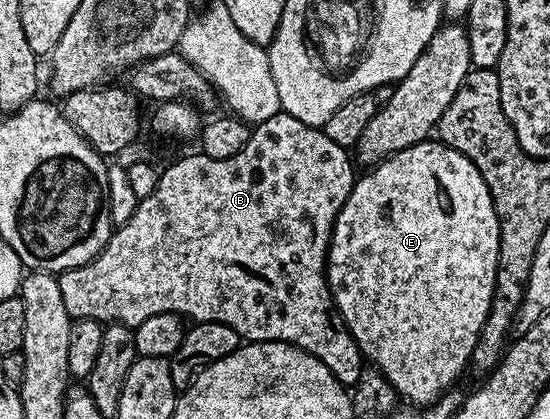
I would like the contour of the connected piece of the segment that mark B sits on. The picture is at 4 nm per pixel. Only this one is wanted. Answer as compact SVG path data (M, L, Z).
M285 113L269 117L257 124L248 137L248 145L236 153L236 157L213 159L201 153L186 155L175 161L171 167L162 167L158 176L158 184L148 197L139 199L132 217L124 226L117 228L110 236L104 250L97 258L76 269L66 270L59 274L58 284L62 293L65 308L70 317L75 319L95 319L101 323L118 322L136 328L145 318L154 317L157 313L181 315L194 323L223 323L232 329L243 340L251 343L288 343L302 351L315 356L322 364L328 366L330 372L345 387L354 387L359 381L364 368L364 356L355 344L342 320L342 314L330 297L330 286L326 283L326 253L330 246L330 233L334 230L334 222L354 188L356 178L355 164L347 148L336 145L316 127L304 125L304 121L296 121L296 117Z

